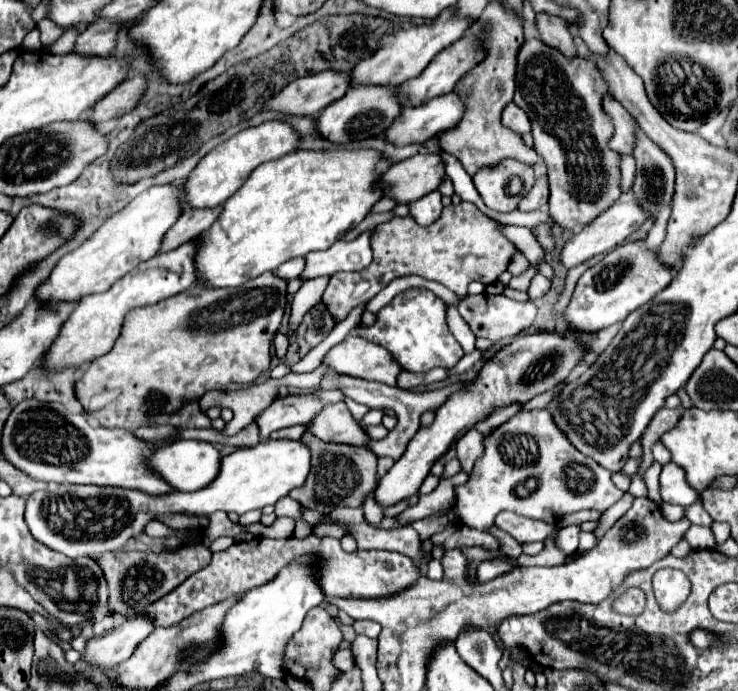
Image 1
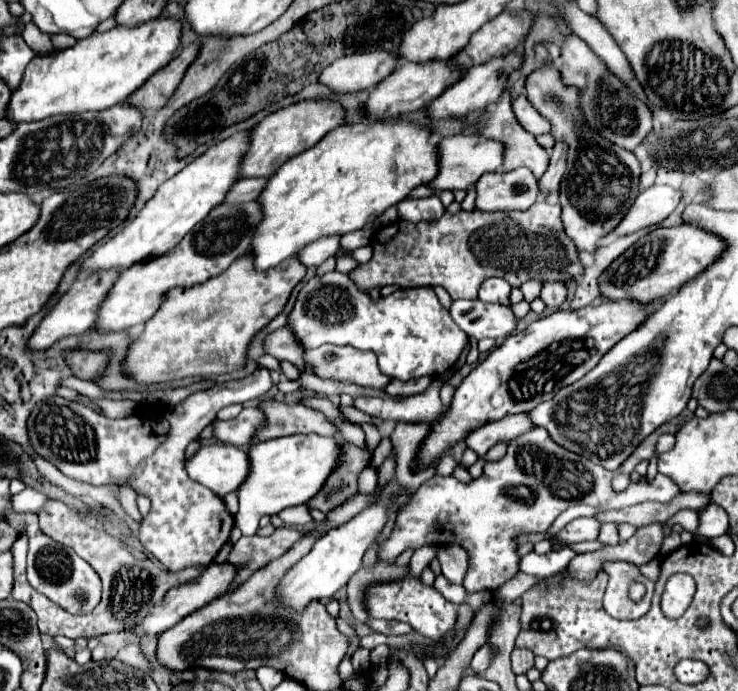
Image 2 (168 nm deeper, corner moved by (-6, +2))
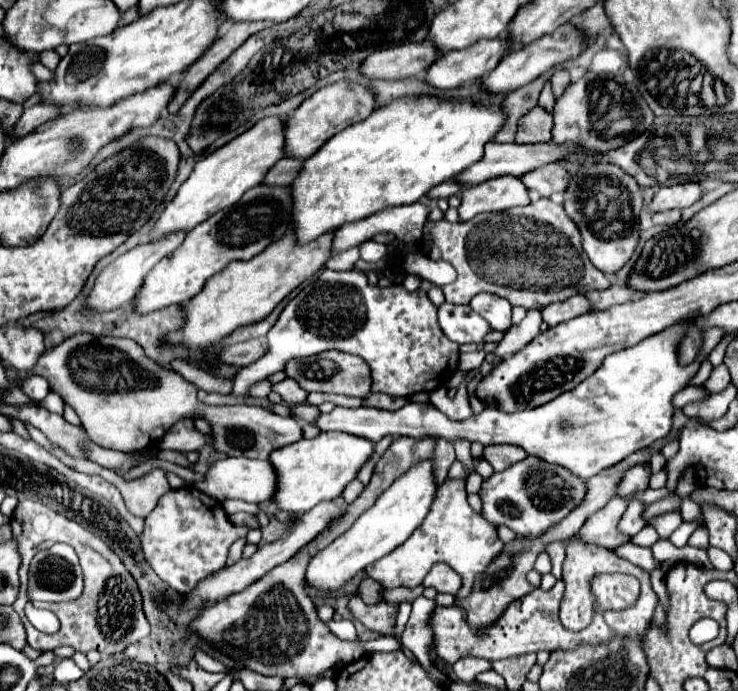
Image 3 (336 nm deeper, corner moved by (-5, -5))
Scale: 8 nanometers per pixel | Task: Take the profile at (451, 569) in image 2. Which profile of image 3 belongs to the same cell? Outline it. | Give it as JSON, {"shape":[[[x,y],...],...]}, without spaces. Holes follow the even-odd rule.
{"shape":[[[437,563],[423,579],[423,587],[433,587],[439,593],[451,593],[451,595],[455,595],[457,583],[459,583],[459,575],[445,563]]]}

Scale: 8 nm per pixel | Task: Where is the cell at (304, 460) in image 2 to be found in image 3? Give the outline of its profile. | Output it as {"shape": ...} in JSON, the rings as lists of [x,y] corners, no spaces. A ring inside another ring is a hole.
{"shape":[[[325,431],[313,439],[301,439],[289,447],[281,447],[271,453],[271,463],[277,471],[277,495],[275,503],[283,511],[305,513],[321,501],[337,499],[345,485],[351,483],[359,469],[375,455],[375,443],[357,435]]]}

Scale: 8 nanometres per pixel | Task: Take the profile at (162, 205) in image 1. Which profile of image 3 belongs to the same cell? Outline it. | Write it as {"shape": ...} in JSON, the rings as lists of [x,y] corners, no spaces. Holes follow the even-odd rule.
{"shape":[[[263,117],[251,129],[229,141],[227,145],[215,149],[205,159],[197,161],[189,179],[181,185],[175,199],[165,207],[157,219],[151,239],[161,239],[167,233],[191,231],[201,221],[209,219],[213,213],[237,203],[243,193],[255,185],[261,185],[269,169],[285,157],[285,125],[279,117]]]}

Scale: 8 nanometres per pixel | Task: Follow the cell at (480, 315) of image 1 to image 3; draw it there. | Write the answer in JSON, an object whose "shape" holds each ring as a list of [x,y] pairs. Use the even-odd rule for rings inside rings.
{"shape":[[[443,303],[437,313],[441,331],[455,343],[483,343],[483,337],[491,331],[489,323],[481,315],[473,313],[469,305]]]}

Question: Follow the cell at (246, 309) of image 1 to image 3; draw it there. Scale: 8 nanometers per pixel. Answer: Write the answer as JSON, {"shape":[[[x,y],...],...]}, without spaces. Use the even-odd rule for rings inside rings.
{"shape":[[[331,231],[329,235],[321,235],[321,239],[305,245],[297,243],[297,237],[287,233],[253,259],[229,263],[225,271],[221,271],[221,275],[209,279],[203,291],[185,305],[185,327],[181,331],[169,333],[167,339],[173,343],[185,343],[189,347],[209,345],[223,339],[241,325],[265,319],[285,295],[289,295],[297,285],[325,267],[327,259],[333,255],[333,233],[335,231]]]}

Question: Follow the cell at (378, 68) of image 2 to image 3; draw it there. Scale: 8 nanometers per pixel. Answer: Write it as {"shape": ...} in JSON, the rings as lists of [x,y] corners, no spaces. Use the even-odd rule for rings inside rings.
{"shape":[[[403,43],[369,55],[361,63],[361,71],[369,79],[405,79],[423,77],[429,63],[437,61],[437,49],[427,43]]]}

